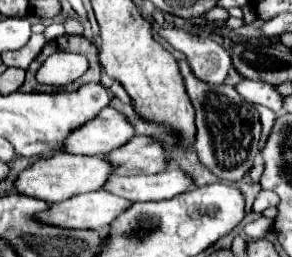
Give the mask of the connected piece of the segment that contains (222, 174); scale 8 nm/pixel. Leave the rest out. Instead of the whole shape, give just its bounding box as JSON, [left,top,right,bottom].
[180,61,260,181]

